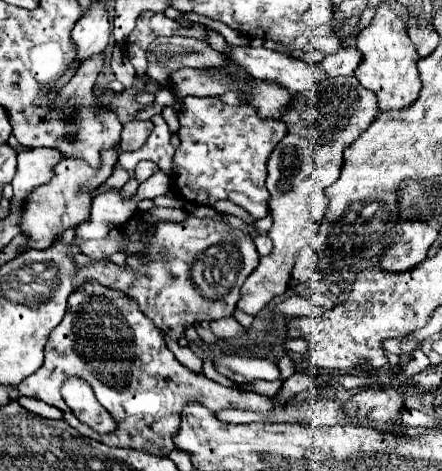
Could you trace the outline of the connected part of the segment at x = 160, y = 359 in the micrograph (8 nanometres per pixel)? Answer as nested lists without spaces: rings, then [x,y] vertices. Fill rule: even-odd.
[[[90,279],[90,283],[82,283],[82,287],[70,295],[62,323],[48,337],[44,365],[22,381],[20,393],[62,409],[66,413],[66,423],[78,429],[82,435],[98,439],[108,447],[132,447],[154,455],[166,455],[170,449],[174,449],[172,435],[178,431],[180,411],[186,401],[192,399],[198,399],[202,405],[210,407],[210,411],[258,411],[264,413],[270,423],[308,421],[314,427],[354,423],[340,413],[342,401],[338,399],[308,399],[300,405],[284,405],[274,409],[272,401],[264,395],[252,391],[240,393],[236,389],[222,387],[220,383],[186,369],[166,347],[164,353],[162,347],[150,349],[150,345],[162,345],[162,341],[162,331],[158,331],[158,327],[154,327],[154,323],[142,315],[142,311],[138,311],[138,303],[134,303],[128,295],[122,295],[122,291],[114,291],[112,287],[94,283],[94,279]],[[72,377],[86,379],[98,403],[106,407],[114,423],[118,423],[110,435],[98,435],[92,427],[86,427],[86,423],[78,421],[78,417],[72,415],[70,407],[64,403],[60,389],[62,383]]]

